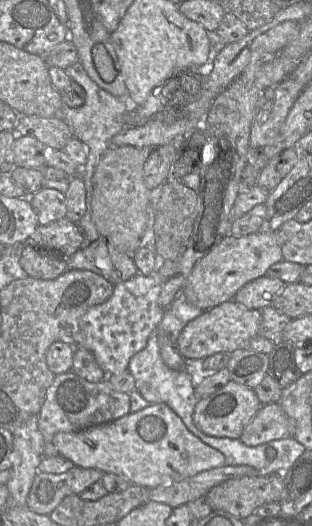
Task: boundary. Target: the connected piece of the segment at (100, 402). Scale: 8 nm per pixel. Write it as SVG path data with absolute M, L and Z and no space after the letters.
M72 371L56 375L47 389L45 401L38 415L39 431L44 440L44 456L59 456L53 444L53 438L57 433L85 430L115 421L128 413L129 395L112 389L106 379L101 382L89 382Z

